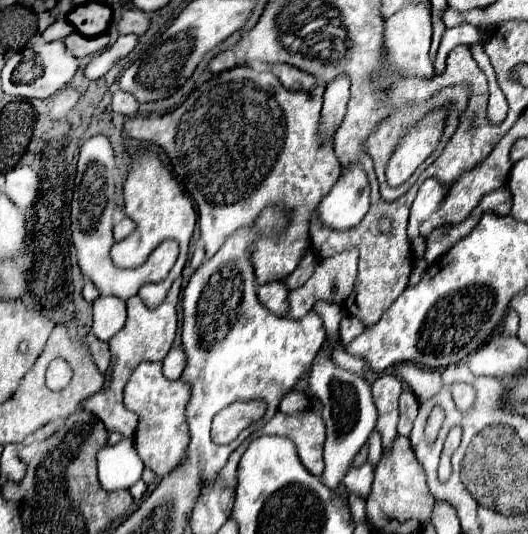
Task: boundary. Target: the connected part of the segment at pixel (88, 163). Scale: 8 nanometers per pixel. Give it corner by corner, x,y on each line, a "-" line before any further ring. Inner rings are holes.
93,136
89,138
79,152
77,162
77,178
75,178
75,194
73,194
73,210
71,210
71,226
73,226
73,244
77,248
77,262
85,278
89,278
101,292
101,296
117,296
121,300
129,300
139,292
139,288
147,282
163,280
169,270
173,268
179,248
173,240
161,243
141,264
133,270
117,268
109,258
111,244
105,238
97,238
97,234
113,234
111,214
115,210
115,154
107,136
-
111,182
111,184
109,184

